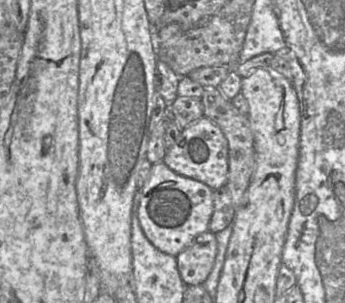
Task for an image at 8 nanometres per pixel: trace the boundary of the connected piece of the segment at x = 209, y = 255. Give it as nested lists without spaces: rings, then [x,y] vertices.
[[[206,231],[194,238],[191,244],[177,256],[177,267],[184,283],[203,284],[209,276],[218,253],[215,234]]]

